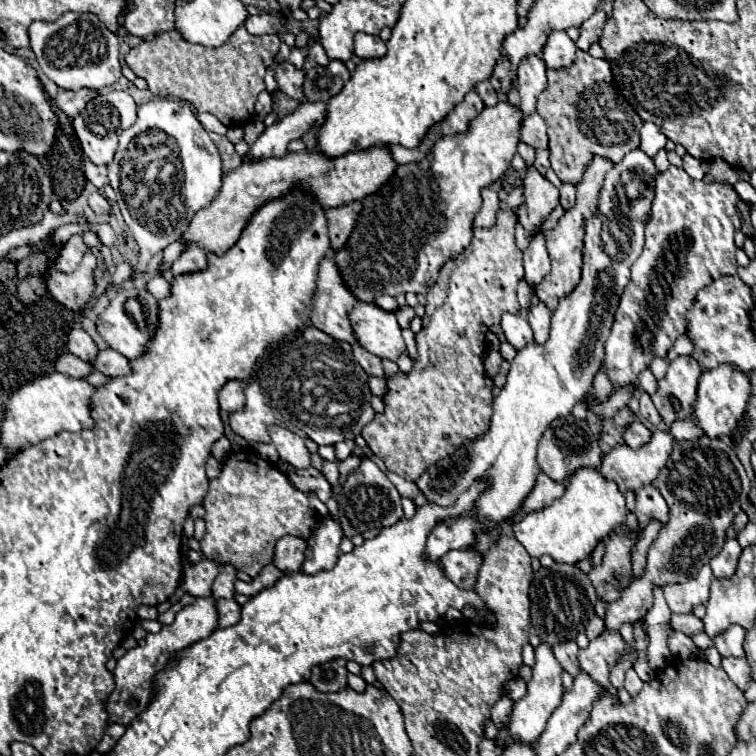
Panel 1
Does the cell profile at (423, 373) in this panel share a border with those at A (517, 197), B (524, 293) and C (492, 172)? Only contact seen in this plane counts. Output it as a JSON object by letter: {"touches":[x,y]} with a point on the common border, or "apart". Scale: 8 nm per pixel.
{"A":{"touches":[508,208]},"B":{"touches":[516,294]},"C":{"touches":[449,259]}}

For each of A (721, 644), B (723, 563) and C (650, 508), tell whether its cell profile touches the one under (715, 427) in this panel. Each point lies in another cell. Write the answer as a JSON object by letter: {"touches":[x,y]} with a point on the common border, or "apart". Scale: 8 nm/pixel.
{"A":"apart","B":"apart","C":"apart"}

